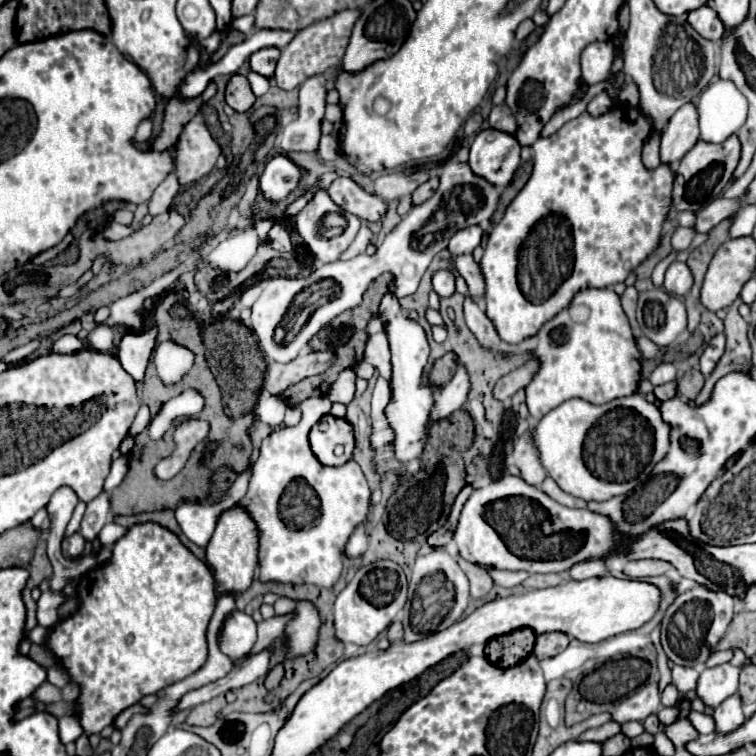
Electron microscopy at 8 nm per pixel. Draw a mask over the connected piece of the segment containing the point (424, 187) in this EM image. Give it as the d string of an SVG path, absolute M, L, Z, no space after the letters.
M433 176L433 178L429 178L425 184L421 184L421 186L413 192L413 206L429 200L429 198L433 196L433 192L437 190L437 184L439 184L439 178L437 178L437 176Z

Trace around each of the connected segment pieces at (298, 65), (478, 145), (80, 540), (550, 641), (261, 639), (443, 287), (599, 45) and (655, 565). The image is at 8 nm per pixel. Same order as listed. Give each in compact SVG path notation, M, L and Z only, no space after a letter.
M345 10L337 12L337 16L329 16L329 20L319 20L317 24L311 24L309 28L303 28L295 34L295 38L281 50L281 58L277 60L275 70L275 82L283 90L293 90L301 86L307 78L325 74L331 66L341 66L341 60L345 56L345 48L349 44L349 36L353 30L355 20L361 16L361 10Z
M487 128L475 136L469 148L469 166L477 176L503 188L511 182L521 162L519 150L521 146L515 136Z
M75 532L73 536L65 536L63 538L63 556L77 558L83 554L83 546L85 546L85 538L79 532Z
M545 632L541 636L537 636L533 654L543 660L543 658L551 658L555 654L559 654L561 650L565 650L569 644L569 636L565 636L563 632Z
M273 616L271 620L263 620L259 624L259 628L257 628L257 642L255 642L253 650L247 656L253 656L253 654L265 650L271 644L271 640L279 638L281 632L283 632L283 628L285 628L285 624L287 624L287 620L289 620L289 616L281 616L281 618Z
M439 270L433 276L433 288L441 298L449 298L455 292L455 276L451 270Z
M593 42L581 54L581 68L583 68L583 82L585 84L599 84L605 82L615 58L613 42Z
M631 560L625 564L625 574L633 580L641 580L647 576L659 576L659 574L667 574L673 566L669 562L661 562L661 560Z

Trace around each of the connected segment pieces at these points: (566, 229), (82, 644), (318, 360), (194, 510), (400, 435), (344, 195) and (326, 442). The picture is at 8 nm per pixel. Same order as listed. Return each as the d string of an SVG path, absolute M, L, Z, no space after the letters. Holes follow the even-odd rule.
M613 106L607 114L597 118L583 112L581 116L565 122L555 134L539 138L531 146L533 174L509 204L503 220L491 230L481 258L481 272L487 282L487 318L493 322L499 338L507 344L517 346L535 336L547 320L571 304L579 290L589 286L605 288L625 282L627 274L637 268L659 244L661 228L671 206L673 172L669 166L659 166L653 172L643 166L641 150L649 134L651 120L647 120L639 108Z
M143 522L143 524L133 524L131 528L127 528L125 536L121 536L115 544L113 544L113 554L111 554L111 560L103 566L97 566L95 570L91 572L85 572L81 578L79 578L79 584L77 584L77 592L79 592L79 608L75 614L67 616L65 620L61 620L57 626L49 628L47 632L47 640L45 640L45 646L47 650L59 660L59 664L67 670L71 682L75 682L81 690L79 698L77 698L77 718L83 726L83 732L85 736L91 736L91 734L99 734L105 726L109 726L125 708L137 704L143 696L147 694L155 694L159 690L163 690L165 686L169 684L175 684L177 680L183 680L187 678L189 674L197 672L205 660L207 660L207 626L209 626L209 620L213 616L213 610L215 610L215 604L217 604L217 592L215 592L215 580L213 580L213 574L211 570L205 566L205 562L201 562L187 546L181 544L181 540L177 538L177 534L173 534L171 530L163 528L161 524L155 524L155 522Z
M305 352L289 364L269 364L265 372L265 388L271 394L281 394L291 384L297 384L307 376L325 372L333 362L333 352Z
M235 480L231 484L231 494L219 500L217 504L201 504L201 502L181 502L175 510L177 522L185 536L193 540L197 546L207 546L209 538L213 536L217 518L223 510L231 508L239 502L247 492L247 480Z
M387 292L381 298L379 304L379 320L383 322L383 330L389 340L389 350L391 350L391 398L389 404L385 406L385 418L389 428L393 430L393 454L395 460L401 464L407 464L411 460L421 458L425 444L429 440L429 426L431 426L431 410L435 404L435 394L443 386L435 384L423 384L423 370L429 360L429 342L423 326L417 320L411 320L397 296L393 292Z
M339 176L339 178L327 188L327 192L329 192L331 200L333 200L339 208L343 208L343 210L359 216L361 220L377 222L377 220L381 220L381 216L383 216L385 210L387 210L385 202L383 202L379 196L369 194L365 188L361 188L361 186L359 186L357 182L353 182L351 178Z
M325 414L309 432L309 442L313 448L313 454L319 458L325 466L341 466L353 456L355 438L353 438L353 426L345 418L337 418L331 414ZM341 444L345 452L341 456L333 454L333 448Z

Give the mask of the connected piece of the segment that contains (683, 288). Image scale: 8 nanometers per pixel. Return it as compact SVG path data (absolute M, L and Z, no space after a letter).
M675 260L665 272L665 290L673 296L683 298L691 286L693 286L693 274L689 272L689 266L681 260Z

